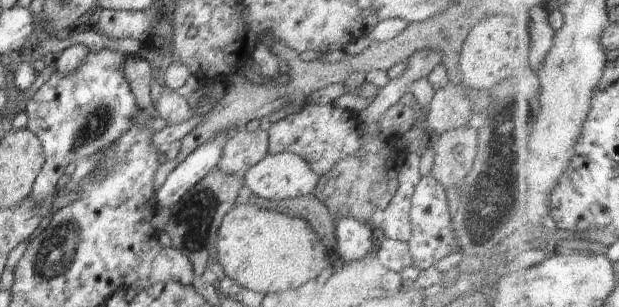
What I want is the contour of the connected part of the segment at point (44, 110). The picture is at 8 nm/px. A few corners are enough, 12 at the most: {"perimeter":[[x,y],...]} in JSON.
{"perimeter":[[89,50],[26,104],[45,162],[40,206],[66,167],[140,114],[119,50]]}

